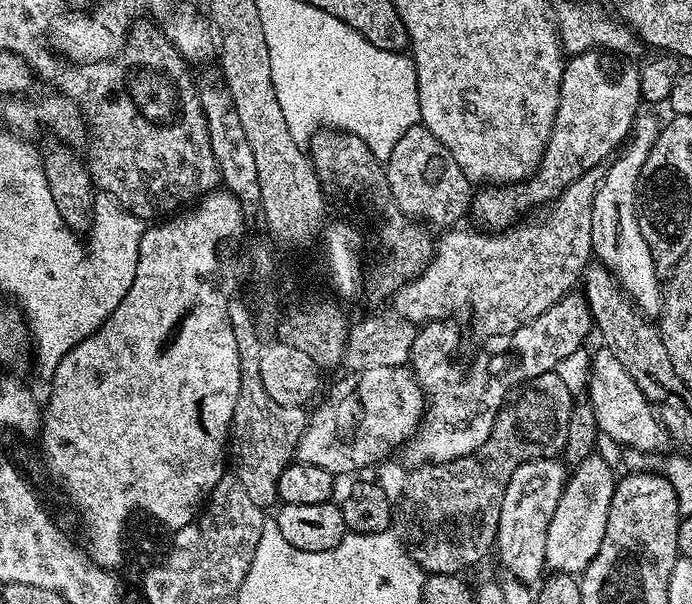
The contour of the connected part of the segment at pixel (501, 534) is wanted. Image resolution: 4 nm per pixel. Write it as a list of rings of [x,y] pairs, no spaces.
[[[541,458],[518,466],[506,486],[498,526],[494,529],[496,552],[500,555],[501,566],[524,584],[535,585],[541,579],[542,570],[545,571],[546,530],[550,530],[550,518],[554,518],[565,481],[563,459]]]

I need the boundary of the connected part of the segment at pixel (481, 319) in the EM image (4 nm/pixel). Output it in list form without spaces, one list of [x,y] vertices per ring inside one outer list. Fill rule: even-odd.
[[[591,168],[586,174],[582,174],[582,178],[578,178],[574,182],[570,182],[570,186],[566,186],[566,190],[562,190],[562,194],[557,200],[552,201],[547,209],[548,217],[545,220],[540,220],[537,224],[524,224],[525,222],[517,223],[515,226],[502,232],[489,232],[487,230],[475,230],[476,232],[456,232],[460,230],[448,230],[443,233],[444,236],[435,241],[432,261],[424,267],[422,272],[414,277],[413,280],[397,288],[394,295],[391,297],[391,310],[397,317],[403,320],[408,320],[409,323],[415,326],[423,326],[431,323],[434,320],[447,320],[456,318],[459,312],[464,312],[469,308],[472,311],[472,320],[476,323],[476,328],[480,332],[485,332],[488,336],[504,336],[511,337],[512,333],[517,332],[523,324],[529,324],[534,318],[538,318],[538,314],[542,314],[546,310],[550,310],[550,306],[554,306],[562,297],[569,295],[573,291],[572,288],[581,283],[584,269],[588,267],[593,259],[592,251],[592,227],[594,226],[594,194],[596,187],[602,182],[604,177],[604,168]]]

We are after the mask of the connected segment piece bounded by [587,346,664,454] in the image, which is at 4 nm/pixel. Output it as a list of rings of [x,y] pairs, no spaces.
[[[599,347],[592,360],[588,378],[588,403],[595,412],[596,427],[612,440],[628,446],[627,449],[643,454],[654,452],[664,439],[664,430],[656,417],[653,405],[649,403],[642,390],[638,390],[626,368],[608,348]]]

